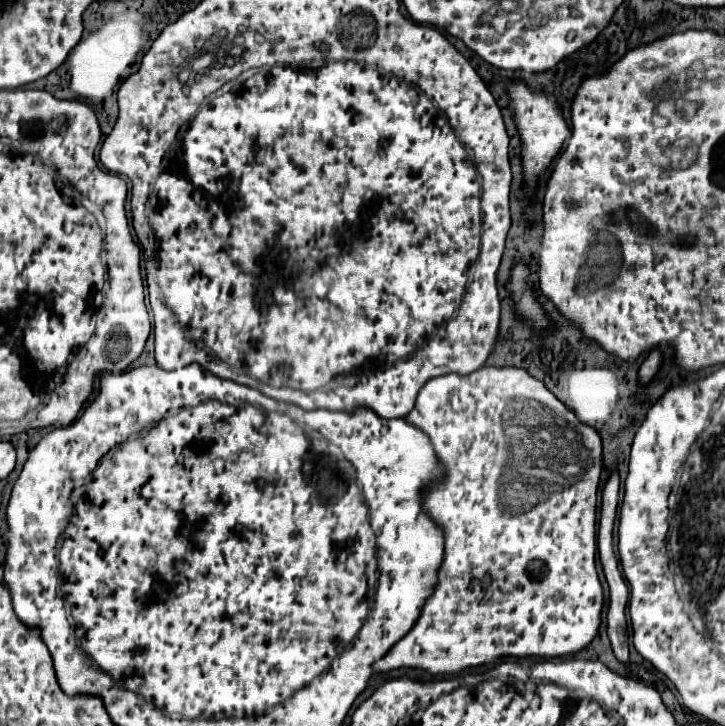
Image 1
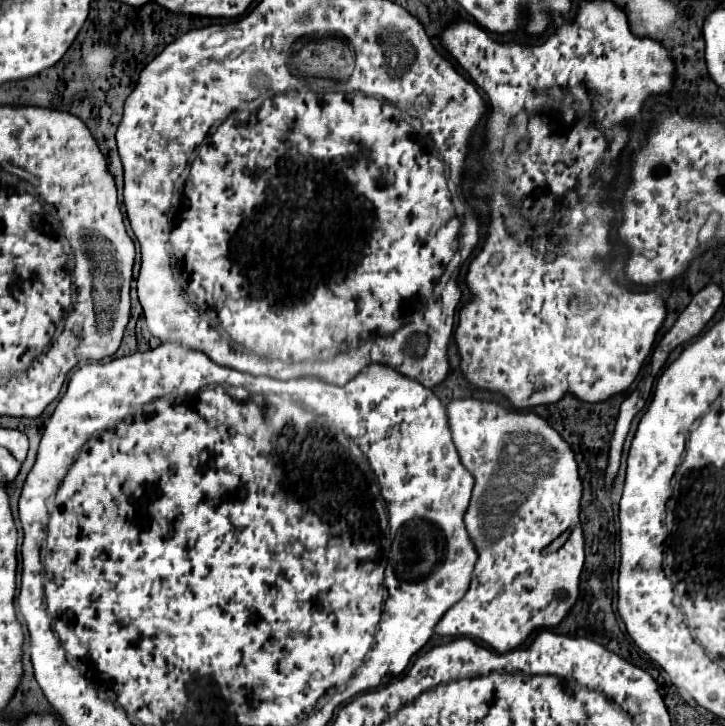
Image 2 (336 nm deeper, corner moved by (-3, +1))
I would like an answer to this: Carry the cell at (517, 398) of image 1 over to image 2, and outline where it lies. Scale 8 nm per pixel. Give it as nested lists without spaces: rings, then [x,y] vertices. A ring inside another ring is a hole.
[[[455,398],[447,404],[447,420],[449,420],[449,428],[451,428],[457,452],[461,456],[461,464],[475,478],[473,498],[471,498],[469,510],[465,514],[465,526],[467,526],[469,538],[471,538],[479,558],[477,558],[477,564],[473,570],[473,580],[471,580],[467,594],[455,606],[451,606],[451,610],[447,610],[447,614],[443,614],[443,618],[435,626],[435,634],[439,634],[439,636],[467,636],[473,640],[481,640],[481,642],[489,644],[493,650],[497,650],[499,654],[503,654],[503,652],[515,650],[517,646],[523,646],[533,632],[559,626],[569,616],[571,608],[579,600],[579,582],[581,582],[581,572],[583,572],[583,564],[585,564],[585,536],[583,536],[581,522],[579,522],[583,484],[581,484],[575,452],[563,440],[563,436],[557,430],[553,430],[553,426],[545,418],[541,418],[541,414],[537,414],[535,410],[513,410],[511,406],[505,406],[495,400],[483,400],[483,398]]]

